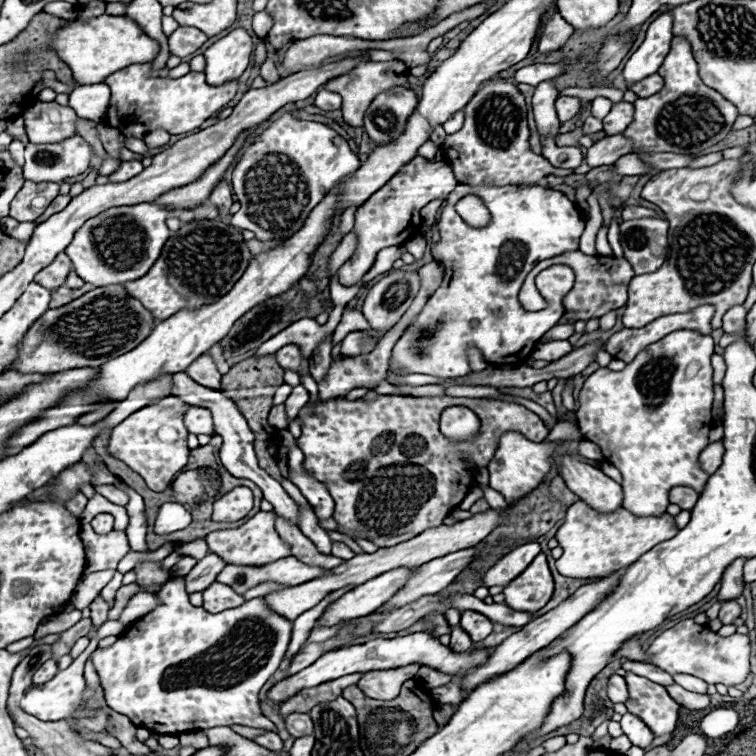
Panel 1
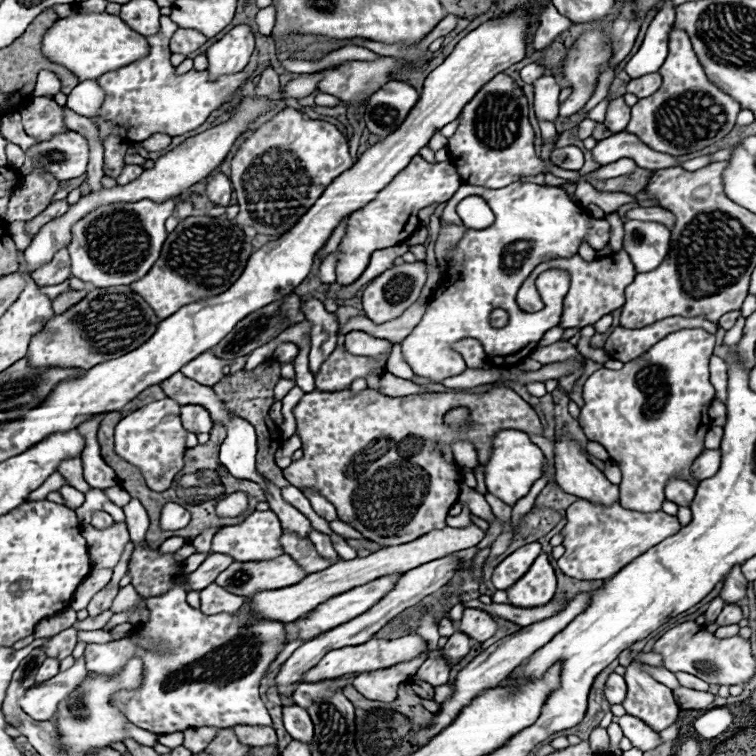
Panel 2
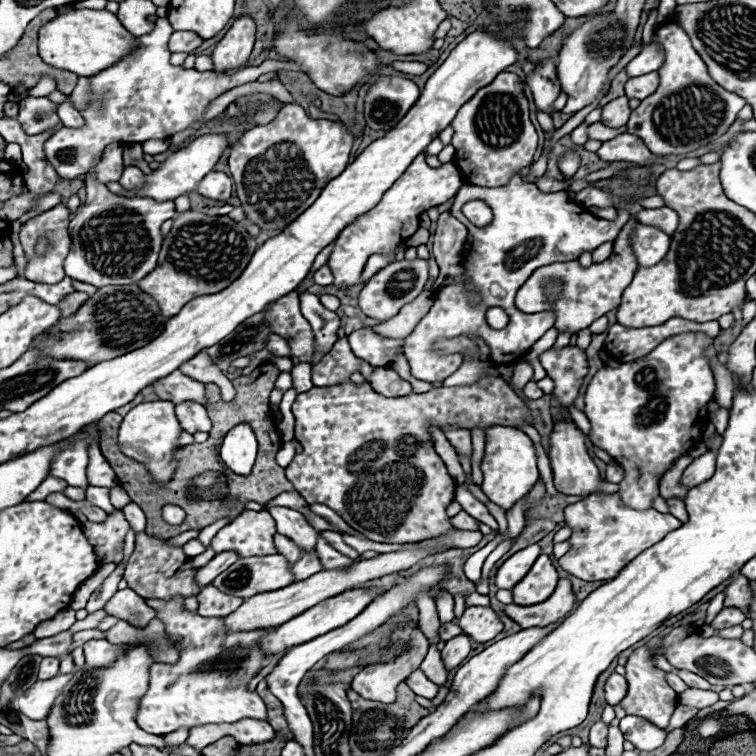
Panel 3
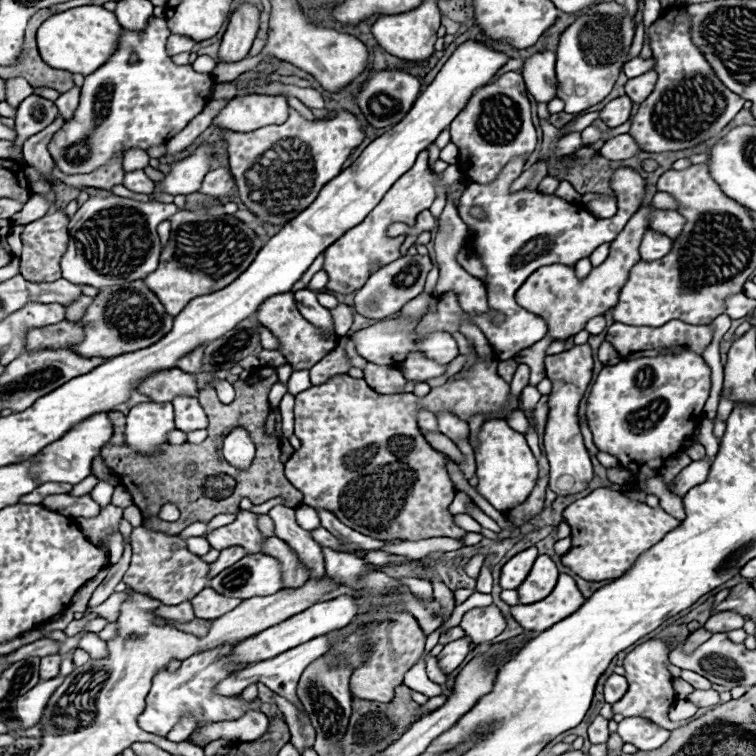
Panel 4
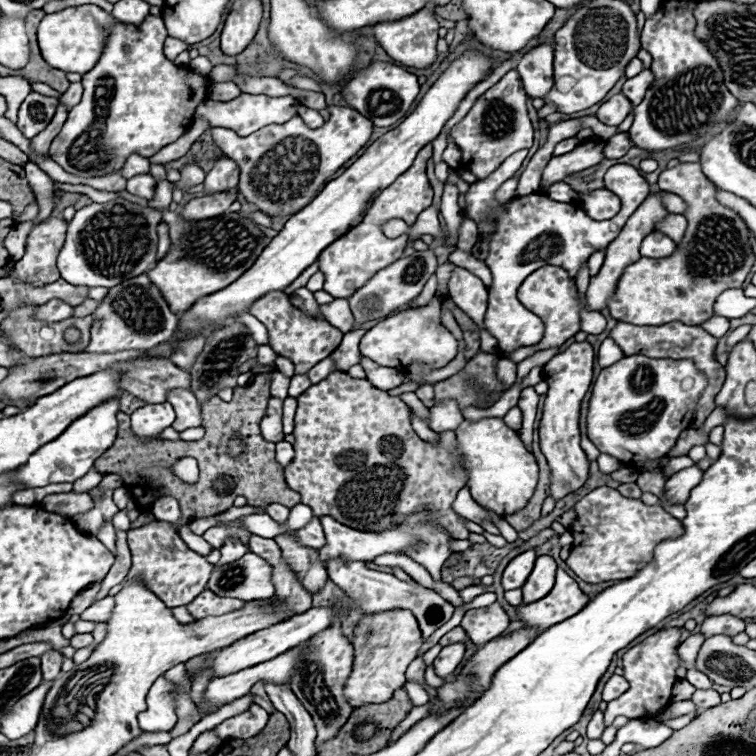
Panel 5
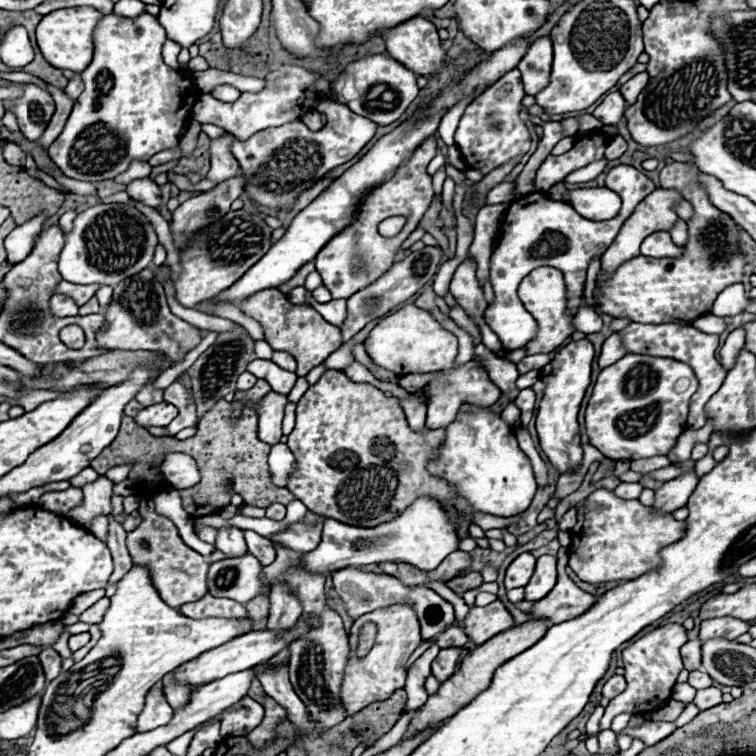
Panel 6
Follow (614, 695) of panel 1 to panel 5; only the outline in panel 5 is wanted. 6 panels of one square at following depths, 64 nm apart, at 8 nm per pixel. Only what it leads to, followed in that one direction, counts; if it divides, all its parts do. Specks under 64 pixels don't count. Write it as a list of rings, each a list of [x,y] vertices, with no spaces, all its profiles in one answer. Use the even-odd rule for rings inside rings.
[[[614,674],[614,676],[606,682],[606,686],[604,686],[604,700],[606,700],[606,702],[616,700],[616,698],[622,696],[622,692],[626,692],[626,690],[628,690],[628,682],[626,682],[626,678]]]

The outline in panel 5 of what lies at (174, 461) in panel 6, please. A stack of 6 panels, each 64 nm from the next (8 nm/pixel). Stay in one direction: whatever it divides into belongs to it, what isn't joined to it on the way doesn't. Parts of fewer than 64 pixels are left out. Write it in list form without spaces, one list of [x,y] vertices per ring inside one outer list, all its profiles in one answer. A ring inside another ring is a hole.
[[[178,460],[178,462],[172,466],[172,472],[176,472],[176,476],[178,476],[180,480],[186,480],[186,482],[198,480],[198,466],[196,466],[196,462],[188,462],[188,460],[180,462],[180,460]]]

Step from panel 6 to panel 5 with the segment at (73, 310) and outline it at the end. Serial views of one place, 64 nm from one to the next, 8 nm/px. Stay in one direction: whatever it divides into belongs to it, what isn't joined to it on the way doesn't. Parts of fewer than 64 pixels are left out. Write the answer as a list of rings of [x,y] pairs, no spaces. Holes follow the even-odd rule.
[[[50,300],[50,304],[42,304],[34,308],[34,320],[40,322],[60,322],[72,316],[72,306],[62,300]]]

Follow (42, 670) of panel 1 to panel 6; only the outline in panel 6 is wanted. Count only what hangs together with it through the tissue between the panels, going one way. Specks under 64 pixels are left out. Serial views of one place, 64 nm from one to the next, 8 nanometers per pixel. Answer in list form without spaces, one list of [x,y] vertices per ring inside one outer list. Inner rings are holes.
[[[44,648],[40,654],[38,654],[40,662],[42,662],[42,668],[44,668],[44,674],[46,674],[46,680],[54,680],[58,674],[60,674],[60,664],[62,664],[62,658],[60,654],[54,650],[54,648]]]

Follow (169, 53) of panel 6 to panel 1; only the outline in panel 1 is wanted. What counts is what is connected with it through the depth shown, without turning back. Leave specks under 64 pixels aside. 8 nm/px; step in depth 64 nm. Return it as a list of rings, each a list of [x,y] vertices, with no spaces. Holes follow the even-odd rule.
[[[178,26],[178,28],[168,36],[170,52],[172,52],[174,56],[180,56],[180,58],[196,52],[206,40],[208,40],[208,36],[206,36],[204,32],[200,32],[198,28],[190,28],[190,26]]]

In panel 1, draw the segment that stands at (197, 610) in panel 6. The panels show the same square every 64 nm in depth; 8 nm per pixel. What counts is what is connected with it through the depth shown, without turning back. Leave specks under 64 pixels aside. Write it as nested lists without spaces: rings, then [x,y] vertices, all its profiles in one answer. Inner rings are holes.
[[[214,582],[202,594],[204,594],[204,608],[208,612],[222,612],[226,608],[236,608],[238,604],[244,604],[244,598],[240,594],[236,594],[230,586],[220,582]]]

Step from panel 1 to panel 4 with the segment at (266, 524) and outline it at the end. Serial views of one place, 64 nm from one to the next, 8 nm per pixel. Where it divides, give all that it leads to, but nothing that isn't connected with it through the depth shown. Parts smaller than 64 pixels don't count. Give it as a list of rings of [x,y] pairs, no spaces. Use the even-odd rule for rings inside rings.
[[[242,510],[232,524],[222,526],[208,534],[210,546],[216,550],[224,550],[230,546],[242,546],[246,554],[260,554],[268,536],[260,532],[258,516],[260,514]]]

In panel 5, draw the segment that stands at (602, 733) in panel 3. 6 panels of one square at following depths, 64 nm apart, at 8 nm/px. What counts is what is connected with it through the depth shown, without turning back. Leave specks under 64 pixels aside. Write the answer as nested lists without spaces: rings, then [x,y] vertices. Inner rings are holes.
[[[598,710],[598,712],[592,716],[590,724],[588,724],[588,738],[590,738],[590,740],[600,740],[604,728],[606,728],[606,726],[604,726],[604,716],[602,716],[602,712]]]

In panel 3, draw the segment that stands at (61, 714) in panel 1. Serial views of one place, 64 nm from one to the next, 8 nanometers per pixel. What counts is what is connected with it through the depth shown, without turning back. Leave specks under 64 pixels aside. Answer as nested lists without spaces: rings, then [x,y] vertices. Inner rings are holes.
[[[76,672],[58,674],[50,680],[38,680],[26,694],[18,700],[18,712],[32,720],[44,720],[50,714],[54,700],[62,694],[64,686],[74,678]]]

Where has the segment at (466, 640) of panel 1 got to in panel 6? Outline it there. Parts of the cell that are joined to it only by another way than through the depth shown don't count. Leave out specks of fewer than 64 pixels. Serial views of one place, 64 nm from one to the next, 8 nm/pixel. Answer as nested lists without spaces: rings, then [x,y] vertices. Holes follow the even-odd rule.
[[[442,648],[440,650],[440,654],[432,662],[432,674],[440,682],[448,680],[454,674],[454,670],[458,666],[458,660],[460,660],[460,652],[462,652],[462,648]]]

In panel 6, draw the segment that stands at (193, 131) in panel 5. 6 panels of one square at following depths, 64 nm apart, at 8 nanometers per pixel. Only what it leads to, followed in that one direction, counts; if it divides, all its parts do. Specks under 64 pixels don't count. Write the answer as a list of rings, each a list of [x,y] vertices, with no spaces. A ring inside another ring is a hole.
[[[178,144],[176,148],[172,148],[172,150],[162,150],[162,152],[154,154],[148,162],[150,162],[150,166],[160,166],[160,164],[166,164],[166,162],[178,160],[178,158],[182,158],[182,148],[180,148],[180,144]]]

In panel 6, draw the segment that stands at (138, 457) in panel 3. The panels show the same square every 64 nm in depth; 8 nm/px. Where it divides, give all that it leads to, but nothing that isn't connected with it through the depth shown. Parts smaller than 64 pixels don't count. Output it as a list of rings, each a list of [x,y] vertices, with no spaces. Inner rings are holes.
[[[162,402],[162,404],[152,404],[152,406],[142,408],[134,416],[134,420],[142,428],[152,428],[152,426],[168,426],[176,416],[178,416],[178,408]]]

